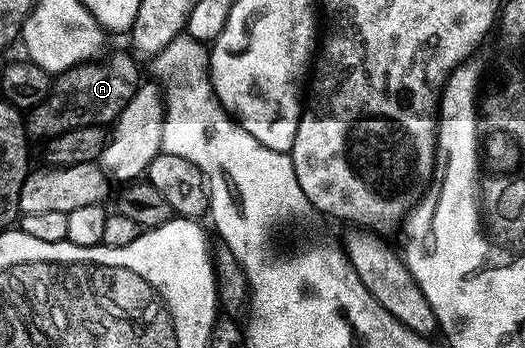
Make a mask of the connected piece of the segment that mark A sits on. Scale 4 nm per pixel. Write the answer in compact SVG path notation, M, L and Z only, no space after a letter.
M131 54L110 55L103 61L79 63L55 76L47 97L27 112L29 136L36 138L37 135L37 140L43 141L79 127L115 123L122 109L126 109L136 90L142 86L142 78L140 79L140 71L136 68L137 60Z

